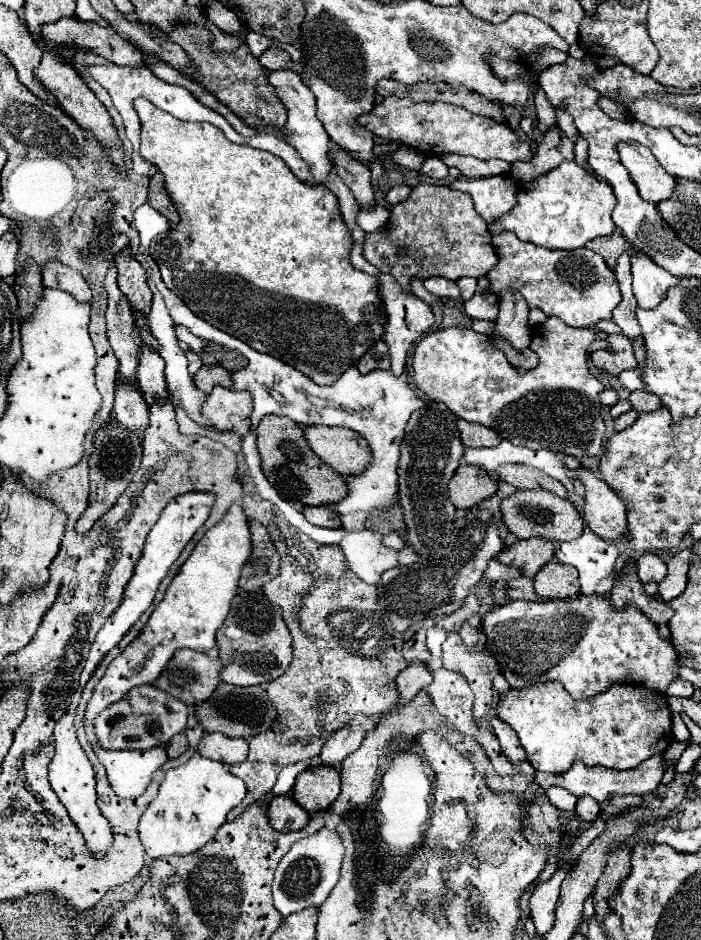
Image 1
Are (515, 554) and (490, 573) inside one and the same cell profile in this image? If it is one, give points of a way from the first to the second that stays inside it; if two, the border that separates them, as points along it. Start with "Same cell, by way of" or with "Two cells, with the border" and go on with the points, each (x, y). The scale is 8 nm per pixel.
Two cells, with the border (496, 558), (501, 564), (509, 565), (510, 567), (517, 567), (518, 569), (520, 569), (520, 571), (522, 572), (522, 576)

